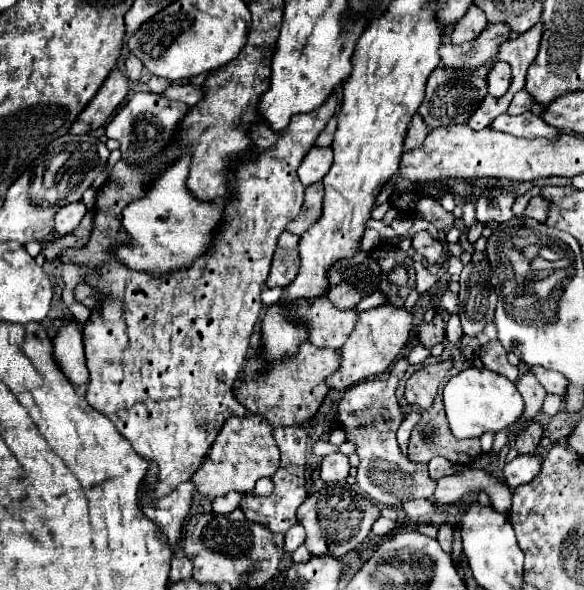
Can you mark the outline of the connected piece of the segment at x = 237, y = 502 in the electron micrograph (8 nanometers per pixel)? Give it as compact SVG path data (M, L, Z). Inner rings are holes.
M231 491L231 493L227 493L225 497L219 497L219 499L215 499L211 507L213 507L213 511L215 511L215 513L231 513L231 511L235 511L237 507L241 507L243 495L245 495L245 493Z

